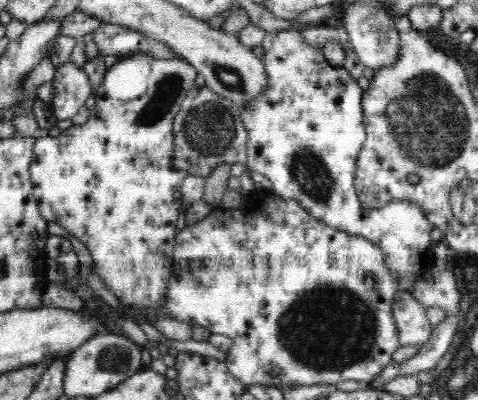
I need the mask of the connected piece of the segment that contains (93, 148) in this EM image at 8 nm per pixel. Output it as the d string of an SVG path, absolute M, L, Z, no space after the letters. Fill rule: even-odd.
M134 54L121 58L112 67L107 69L104 81L100 83L98 89L94 91L96 107L90 114L90 120L83 125L73 125L70 129L66 129L57 137L44 135L40 133L36 135L33 147L33 158L29 167L31 180L33 183L33 196L37 201L39 212L42 217L48 221L54 221L64 227L65 231L71 233L87 245L92 258L94 259L95 275L98 275L107 288L116 295L125 307L130 307L133 311L153 311L153 325L167 339L176 339L176 341L188 341L192 339L192 328L188 322L180 321L168 314L162 314L162 305L166 303L166 289L168 287L167 279L174 270L174 246L176 245L176 221L178 221L178 213L182 206L181 185L183 179L187 176L187 172L176 169L173 164L174 157L174 119L181 111L182 101L191 89L194 88L197 75L196 68L186 62L181 57L172 60L156 60L152 56L144 54Z

